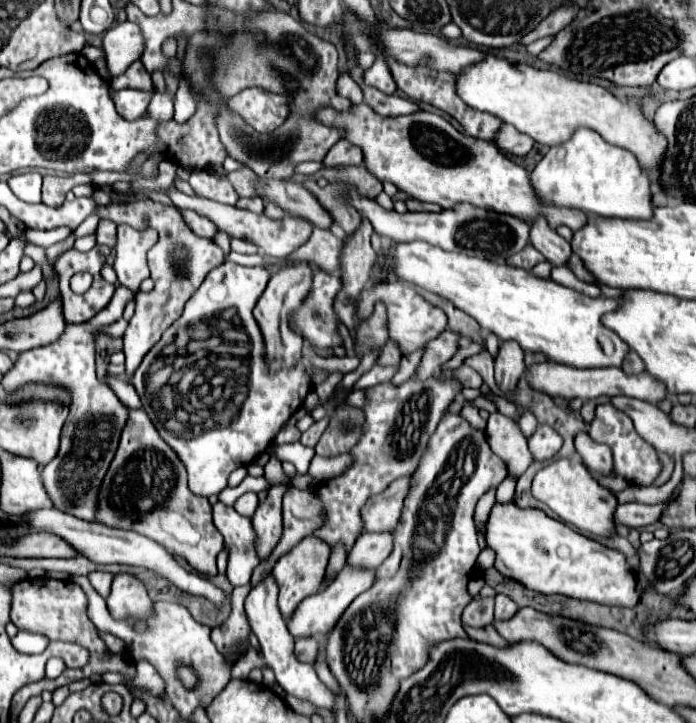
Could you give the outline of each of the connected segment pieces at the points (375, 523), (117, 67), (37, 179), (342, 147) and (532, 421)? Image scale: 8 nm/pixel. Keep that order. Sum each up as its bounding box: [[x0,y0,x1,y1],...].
[[365,477,409,531],[103,21,145,75],[9,171,41,203],[325,139,363,167],[519,409,537,437]]

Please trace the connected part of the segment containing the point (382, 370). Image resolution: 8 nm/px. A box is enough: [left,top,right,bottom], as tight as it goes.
[347,364,399,394]

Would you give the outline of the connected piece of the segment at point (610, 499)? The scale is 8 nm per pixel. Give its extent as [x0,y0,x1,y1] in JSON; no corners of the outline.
[533,459,617,535]

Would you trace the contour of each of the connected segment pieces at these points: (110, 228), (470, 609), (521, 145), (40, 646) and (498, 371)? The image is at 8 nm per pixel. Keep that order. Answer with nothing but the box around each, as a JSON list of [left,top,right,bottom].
[[95,221,117,249],[463,597,493,629],[497,125,533,155],[11,631,49,653],[495,341,523,395]]

